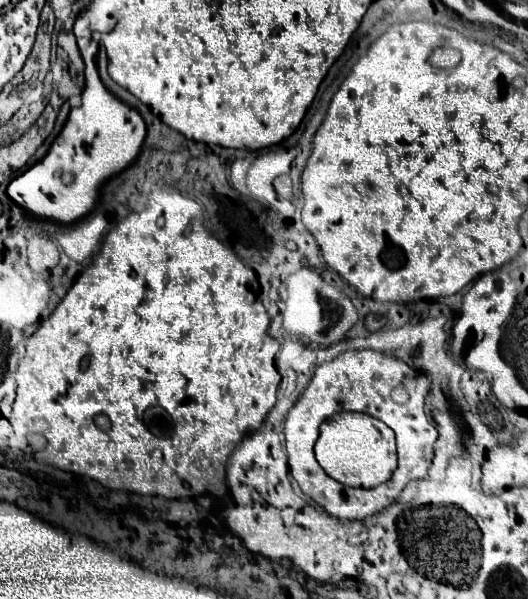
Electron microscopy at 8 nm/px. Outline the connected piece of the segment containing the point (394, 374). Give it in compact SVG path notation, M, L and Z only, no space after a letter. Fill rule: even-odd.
M350 350L340 354L330 362L322 362L308 388L298 396L294 406L290 408L284 424L284 438L286 438L286 456L290 464L290 472L298 482L300 490L312 498L318 506L322 506L330 516L344 518L344 520L366 520L386 506L398 500L400 492L406 488L408 482L428 478L428 466L434 456L434 442L438 438L436 428L428 422L424 414L424 396L428 390L428 378L414 372L408 364L394 356L386 356L374 350ZM394 386L404 386L410 394L408 402L396 404L390 396ZM340 410L354 410L366 412L374 418L380 418L386 426L390 426L396 434L398 444L398 468L386 484L378 488L348 488L338 486L334 478L330 478L322 466L314 458L314 442L318 438L320 424Z

